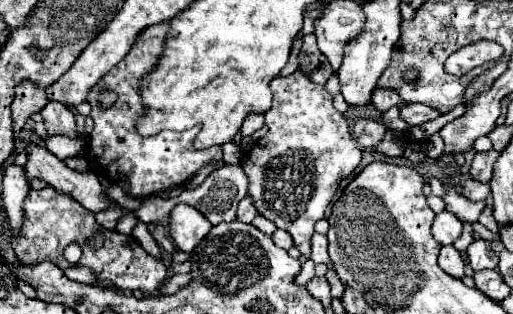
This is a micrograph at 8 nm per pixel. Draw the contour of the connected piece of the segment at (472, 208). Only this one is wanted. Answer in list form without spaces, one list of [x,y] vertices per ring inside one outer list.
[[[445,178],[443,184],[447,186],[447,194],[443,196],[447,210],[453,212],[459,220],[467,220],[467,222],[475,222],[481,214],[481,210],[485,208],[485,202],[469,202],[467,198],[463,198],[459,192],[455,192],[451,186],[451,178]]]

